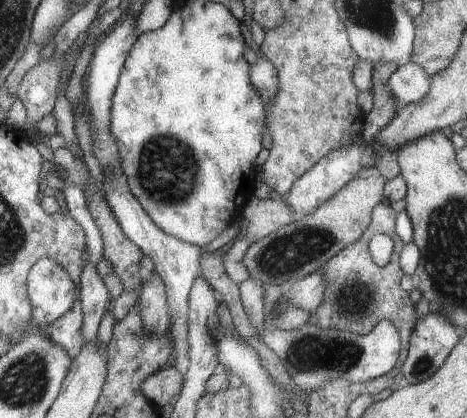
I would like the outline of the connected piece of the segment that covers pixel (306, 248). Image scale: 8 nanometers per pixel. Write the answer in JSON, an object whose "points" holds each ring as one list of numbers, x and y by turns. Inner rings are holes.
{"points":[[378,172,366,178,358,176,334,198,318,207,316,212,298,217,296,221,252,243,243,260,252,278,268,285,280,285,290,280,302,280,320,270,346,246,362,238,371,225,373,210,385,198,387,182,387,178]]}

